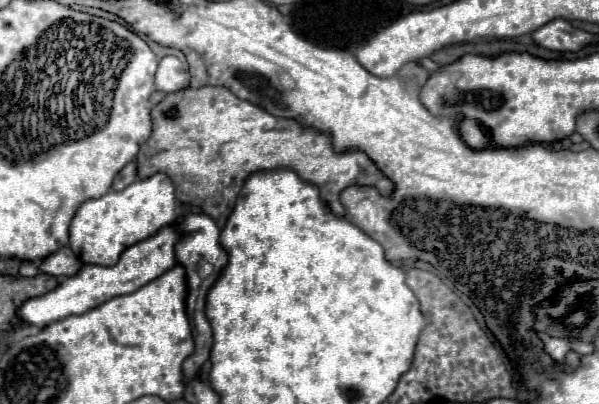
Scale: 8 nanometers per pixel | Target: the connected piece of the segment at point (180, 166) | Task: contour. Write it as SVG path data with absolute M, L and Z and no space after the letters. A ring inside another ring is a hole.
M202 86L198 90L184 88L180 92L166 94L166 98L152 108L152 136L138 152L136 166L140 178L148 178L154 172L166 174L174 182L176 198L188 206L196 206L202 212L206 212L210 218L216 220L220 228L226 224L226 218L232 214L236 196L244 186L246 178L264 170L270 172L270 170L286 168L296 172L304 182L320 190L322 202L326 202L326 206L336 216L342 216L342 204L338 200L338 194L350 184L370 184L376 186L382 194L392 192L392 182L386 180L376 170L376 166L370 162L370 158L364 152L348 150L344 154L336 154L332 150L330 138L320 134L318 130L314 128L302 130L302 126L298 126L294 120L270 116L266 110L254 106L252 102L240 100L222 86Z

